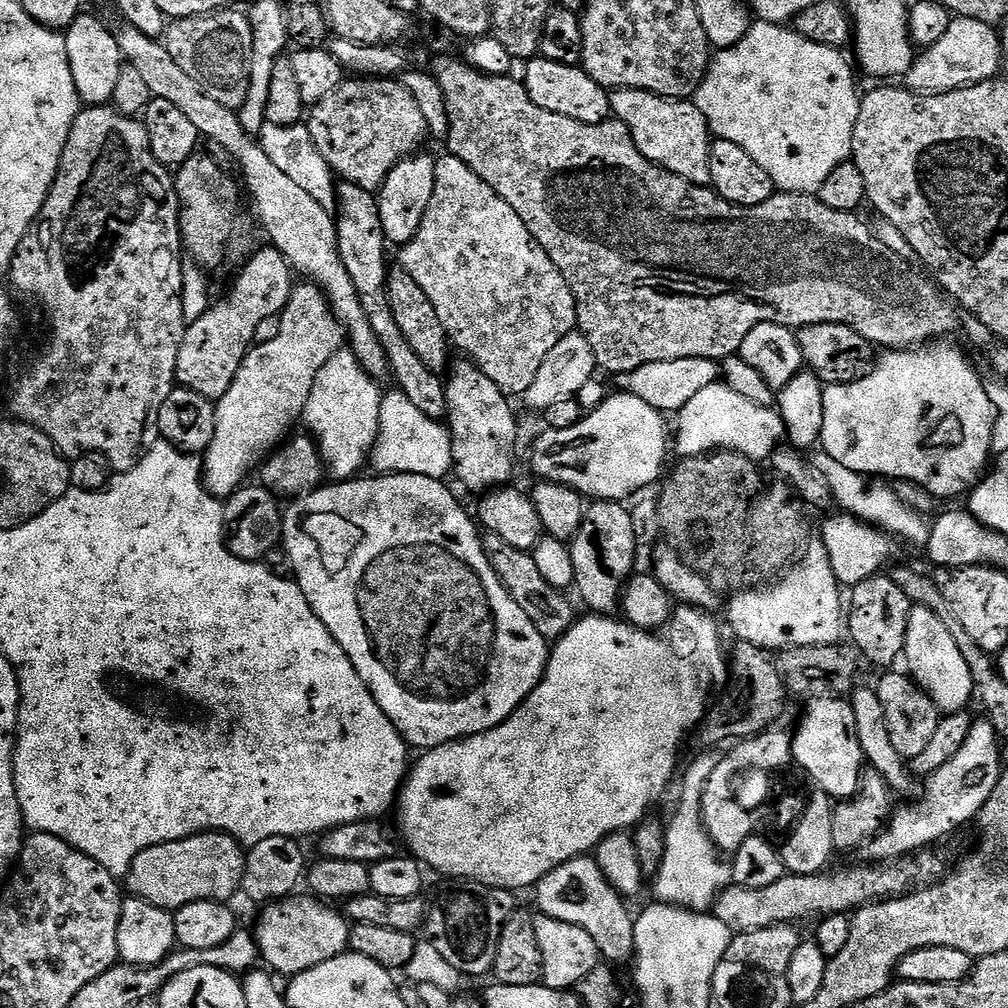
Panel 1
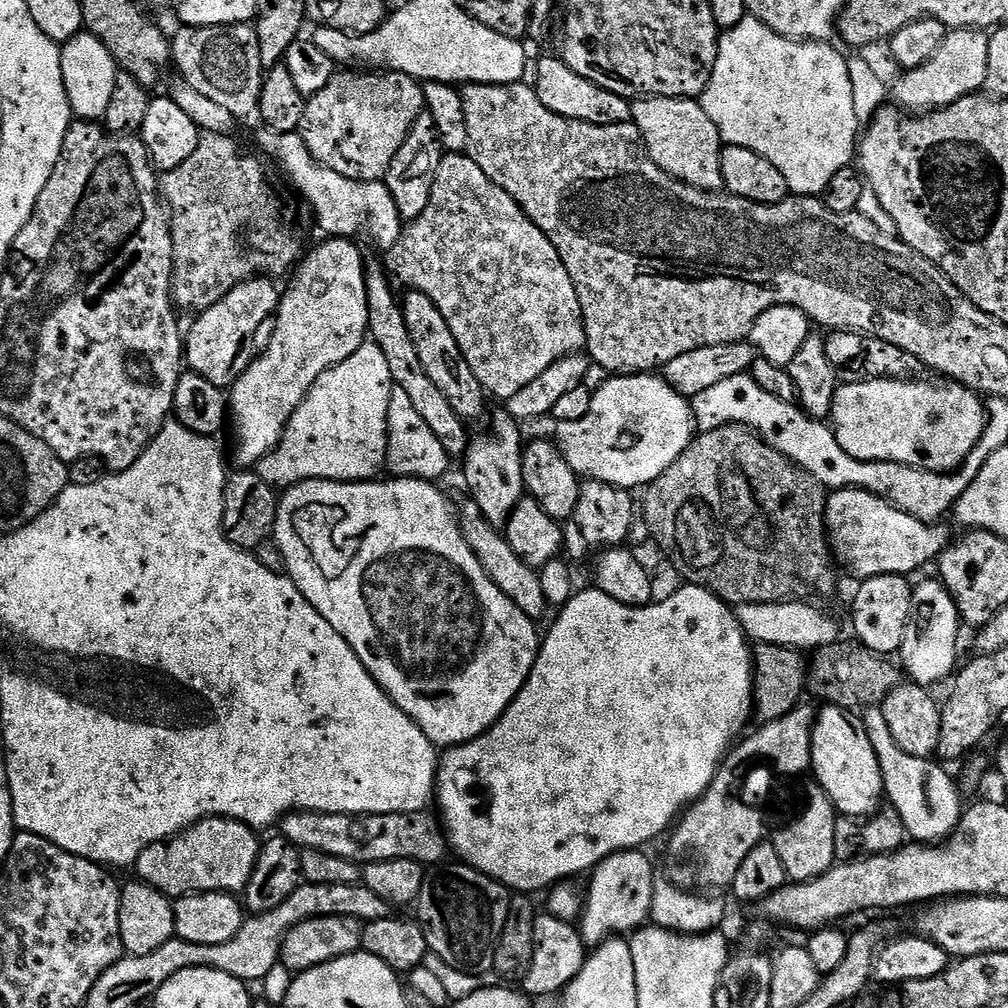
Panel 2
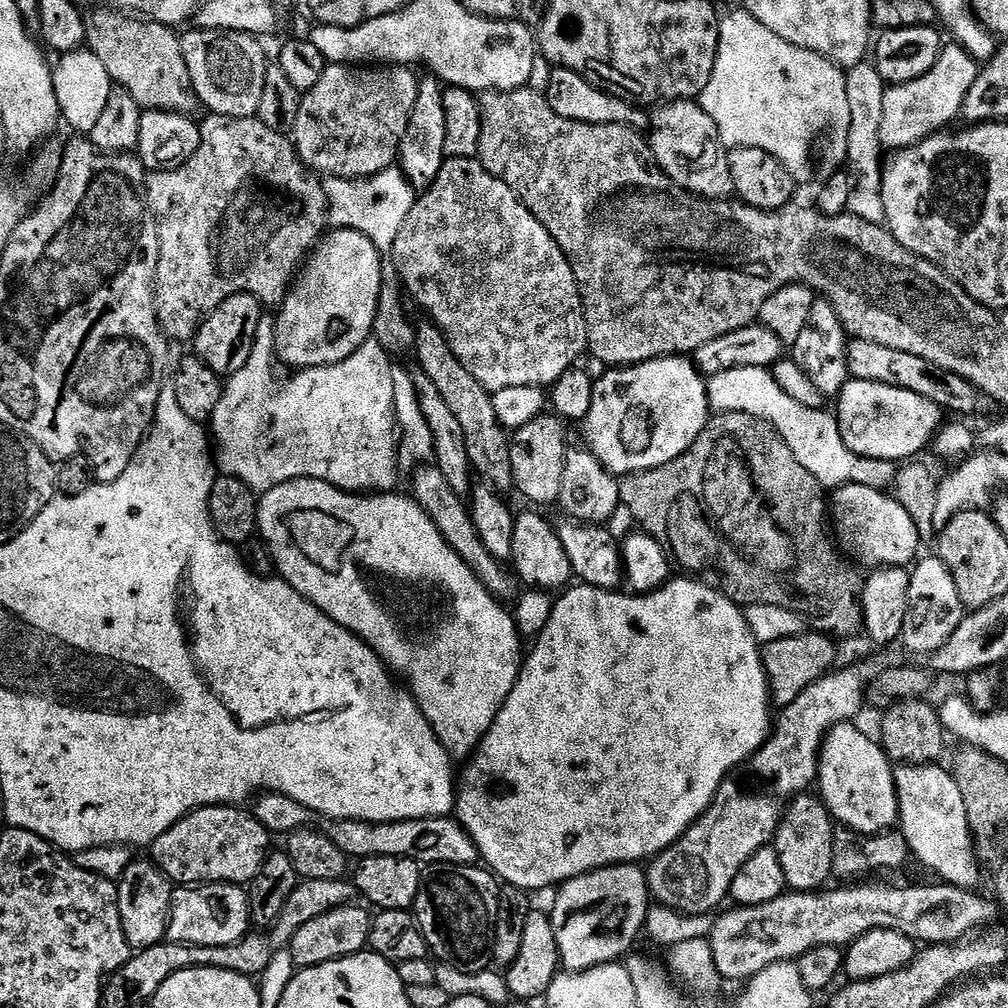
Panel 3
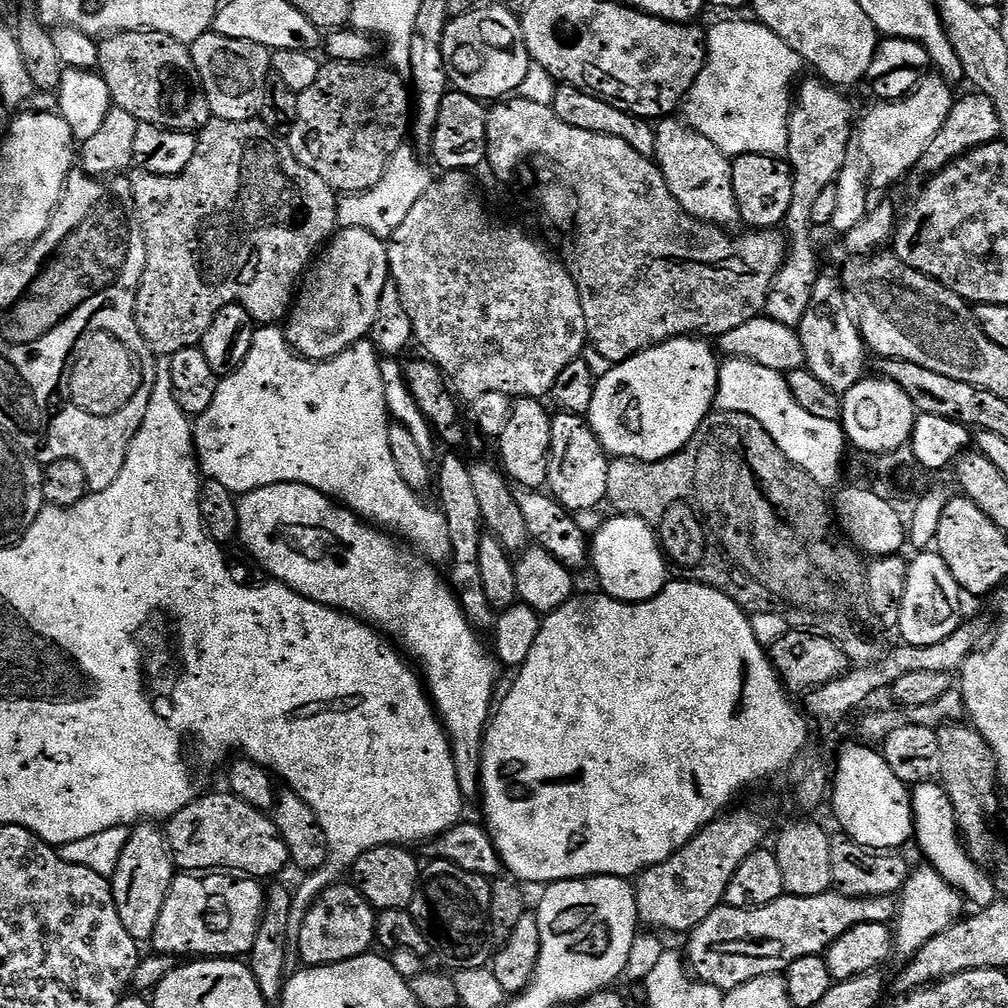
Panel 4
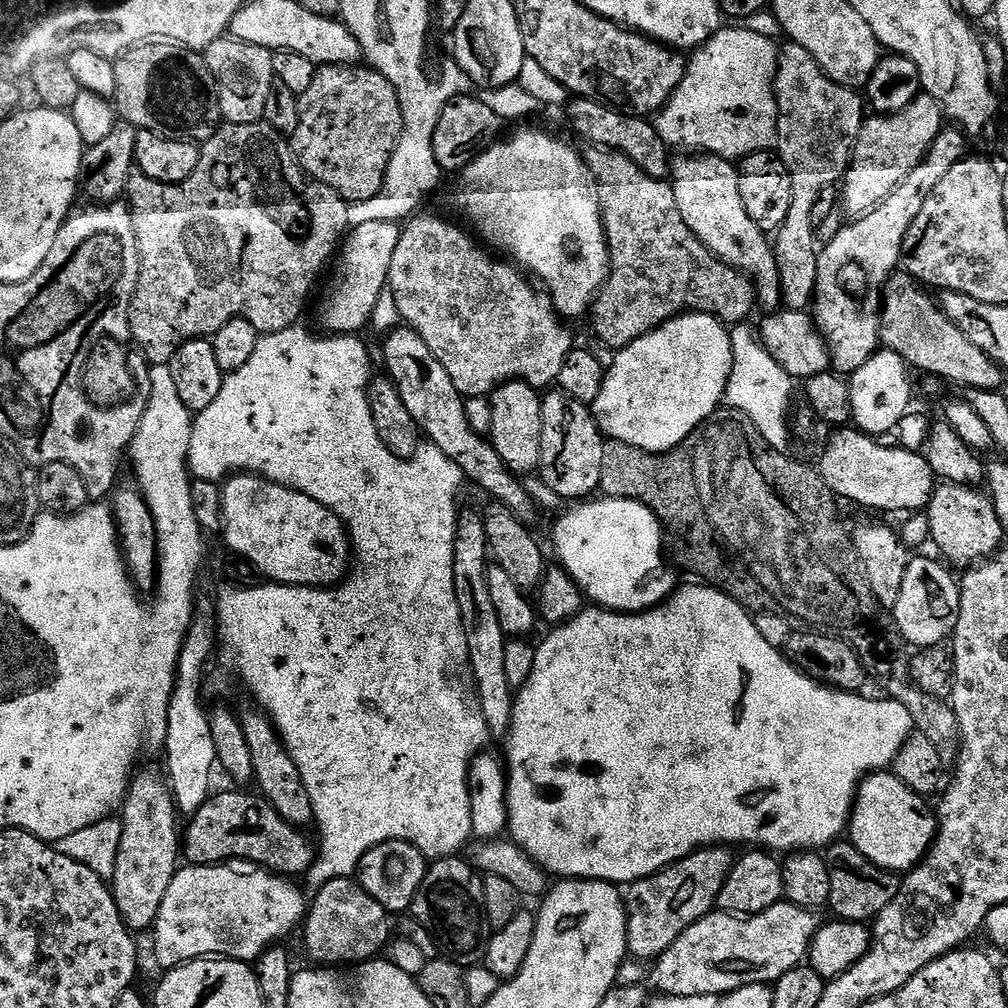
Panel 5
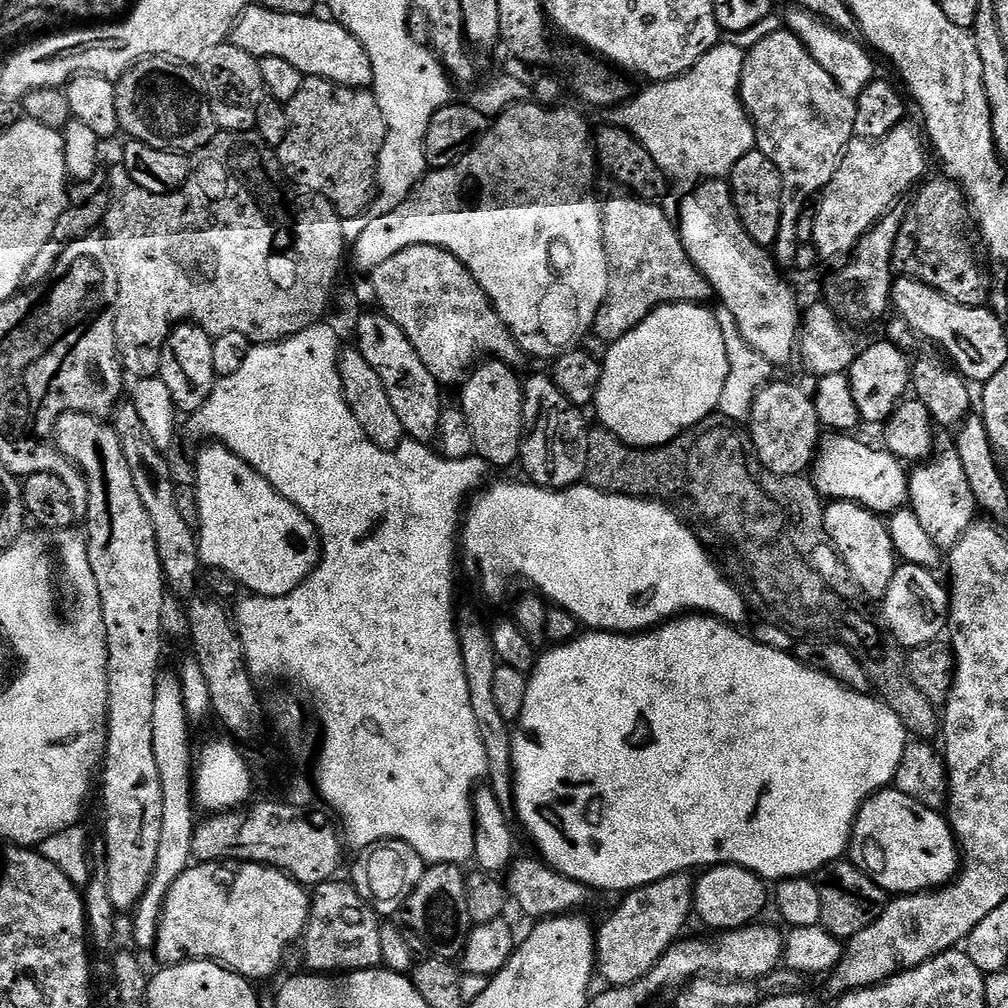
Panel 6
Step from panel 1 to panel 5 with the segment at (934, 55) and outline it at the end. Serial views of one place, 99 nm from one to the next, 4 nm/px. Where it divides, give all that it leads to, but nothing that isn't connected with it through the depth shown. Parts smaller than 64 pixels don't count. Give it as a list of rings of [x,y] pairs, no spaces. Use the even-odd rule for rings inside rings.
[[[927,94],[917,96],[916,100],[910,102],[910,106],[906,106],[906,110],[901,112],[869,115],[858,134],[856,149],[852,151],[852,162],[842,177],[843,211],[849,217],[859,218],[875,210],[882,202],[886,202],[886,198],[890,198],[890,194],[894,194],[894,190],[898,190],[898,186],[902,186],[904,179],[924,161],[924,156],[930,150],[934,138],[938,138],[938,134],[945,127],[946,117],[943,109]]]

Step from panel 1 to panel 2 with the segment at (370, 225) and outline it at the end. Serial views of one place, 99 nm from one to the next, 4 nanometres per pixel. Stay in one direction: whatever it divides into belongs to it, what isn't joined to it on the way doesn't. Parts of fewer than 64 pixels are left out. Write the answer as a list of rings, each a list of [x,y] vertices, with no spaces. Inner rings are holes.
[[[369,267],[363,277],[364,289],[367,292],[368,336],[371,343],[376,344],[378,350],[382,350],[382,358],[386,358],[386,366],[392,375],[393,385],[401,388],[406,398],[410,398],[414,410],[422,414],[422,422],[430,426],[430,430],[434,432],[449,457],[463,457],[470,439],[469,433],[464,433],[465,421],[460,419],[454,406],[446,402],[446,394],[442,394],[442,390],[438,390],[438,386],[434,386],[430,378],[426,378],[426,370],[422,370],[422,362],[418,362],[418,354],[414,351],[414,342],[410,342],[403,311],[398,307],[398,296],[392,293],[392,288],[388,285],[389,277],[381,272]]]

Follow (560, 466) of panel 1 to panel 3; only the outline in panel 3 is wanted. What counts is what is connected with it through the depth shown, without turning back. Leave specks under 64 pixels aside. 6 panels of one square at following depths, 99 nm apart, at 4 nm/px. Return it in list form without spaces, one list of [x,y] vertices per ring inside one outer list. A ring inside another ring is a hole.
[[[662,356],[644,364],[608,370],[601,380],[592,385],[594,398],[586,421],[588,427],[587,447],[596,456],[607,473],[616,478],[648,472],[678,458],[692,445],[710,421],[708,385],[705,377],[697,371],[695,363],[683,356]]]

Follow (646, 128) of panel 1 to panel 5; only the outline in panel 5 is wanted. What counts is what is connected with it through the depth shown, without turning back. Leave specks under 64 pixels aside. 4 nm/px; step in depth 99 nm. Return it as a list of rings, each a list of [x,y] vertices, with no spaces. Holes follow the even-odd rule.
[[[711,154],[681,156],[684,157],[672,164],[670,183],[686,226],[705,249],[712,252],[713,257],[751,278],[758,289],[758,296],[768,296],[768,300],[772,300],[772,296],[776,296],[776,289],[782,286],[778,256],[773,245],[772,248],[768,245],[769,237],[757,226],[754,218],[750,218],[746,202],[742,202],[737,165],[723,156]]]

